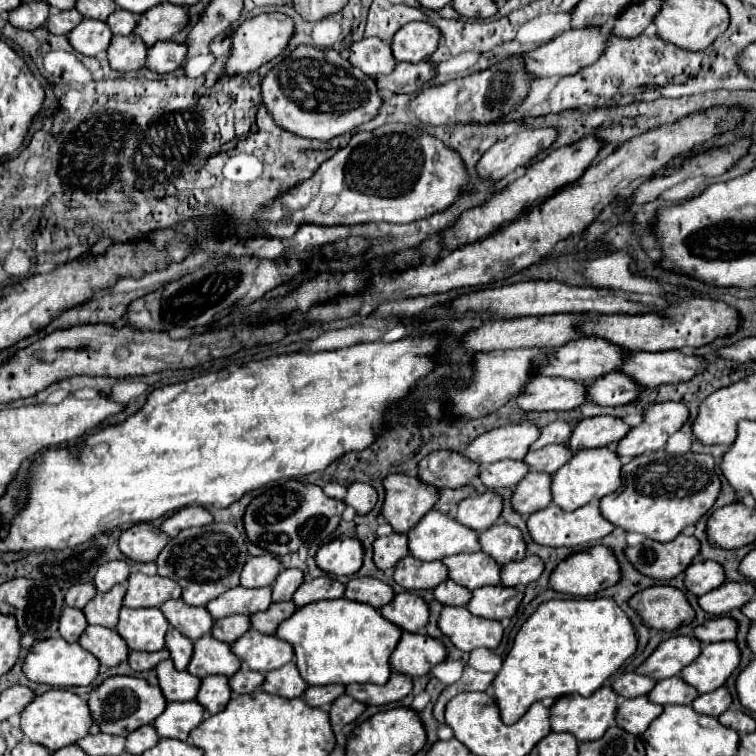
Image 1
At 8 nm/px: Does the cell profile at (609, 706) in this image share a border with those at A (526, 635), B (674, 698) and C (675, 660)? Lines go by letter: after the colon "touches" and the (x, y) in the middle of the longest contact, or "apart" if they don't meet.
A: touches (582, 694)
B: apart
C: apart

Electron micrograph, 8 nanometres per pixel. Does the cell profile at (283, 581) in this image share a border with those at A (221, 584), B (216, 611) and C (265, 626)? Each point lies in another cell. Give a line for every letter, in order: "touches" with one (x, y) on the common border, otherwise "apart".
A: apart
B: touches (270, 594)
C: touches (282, 602)

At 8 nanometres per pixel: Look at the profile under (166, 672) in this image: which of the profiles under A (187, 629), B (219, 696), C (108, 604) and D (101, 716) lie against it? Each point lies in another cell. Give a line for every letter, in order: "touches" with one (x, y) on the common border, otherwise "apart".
A: apart
B: touches (198, 689)
C: apart
D: touches (162, 694)

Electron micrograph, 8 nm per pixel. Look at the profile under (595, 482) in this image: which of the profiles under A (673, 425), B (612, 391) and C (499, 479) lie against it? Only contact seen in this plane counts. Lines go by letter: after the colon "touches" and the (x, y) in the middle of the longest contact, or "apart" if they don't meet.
A: touches (616, 452)
B: apart
C: apart

